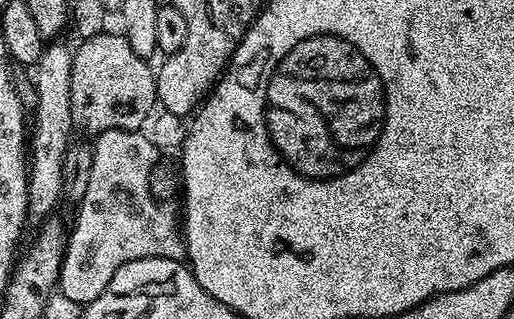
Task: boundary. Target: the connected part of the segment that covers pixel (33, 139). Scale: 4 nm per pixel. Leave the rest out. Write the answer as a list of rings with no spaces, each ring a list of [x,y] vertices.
[[[63,41],[46,44],[41,57],[33,68],[35,88],[35,120],[29,123],[29,166],[27,169],[27,217],[41,225],[56,214],[55,206],[63,199],[63,170],[65,153],[73,142],[71,131],[75,122],[69,101],[69,77],[73,73],[73,51]]]

